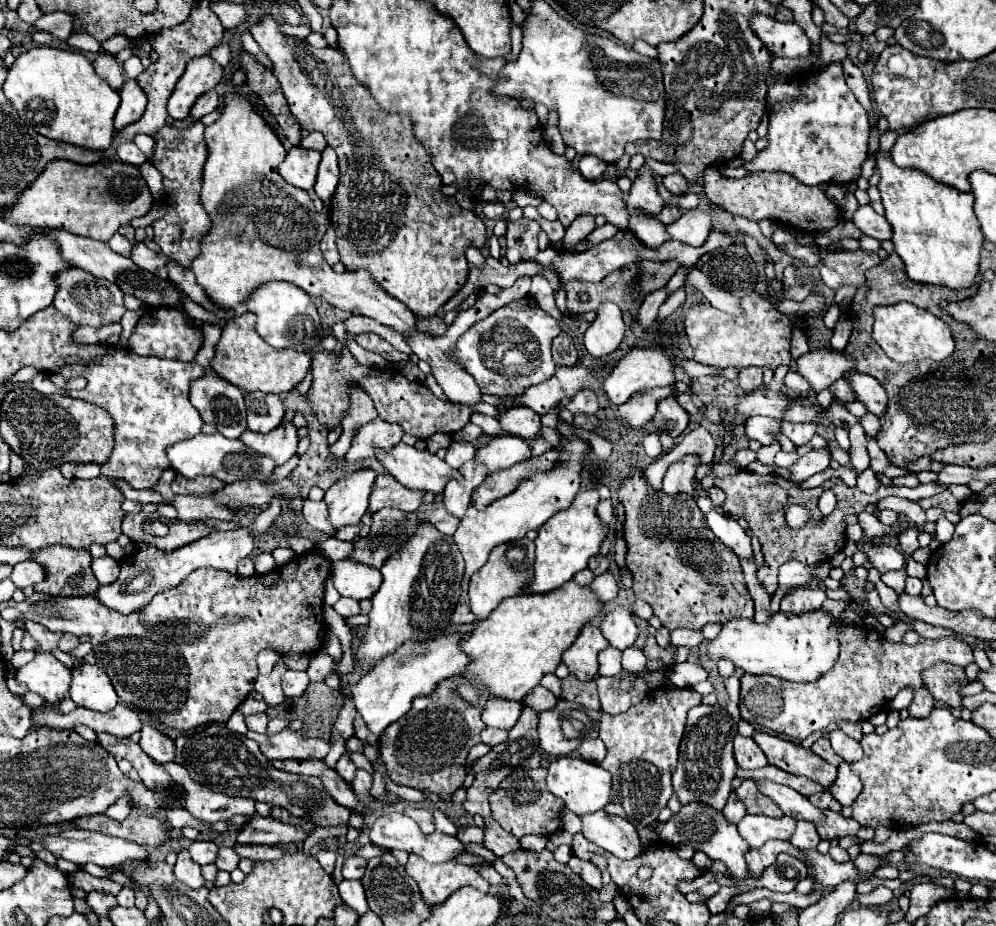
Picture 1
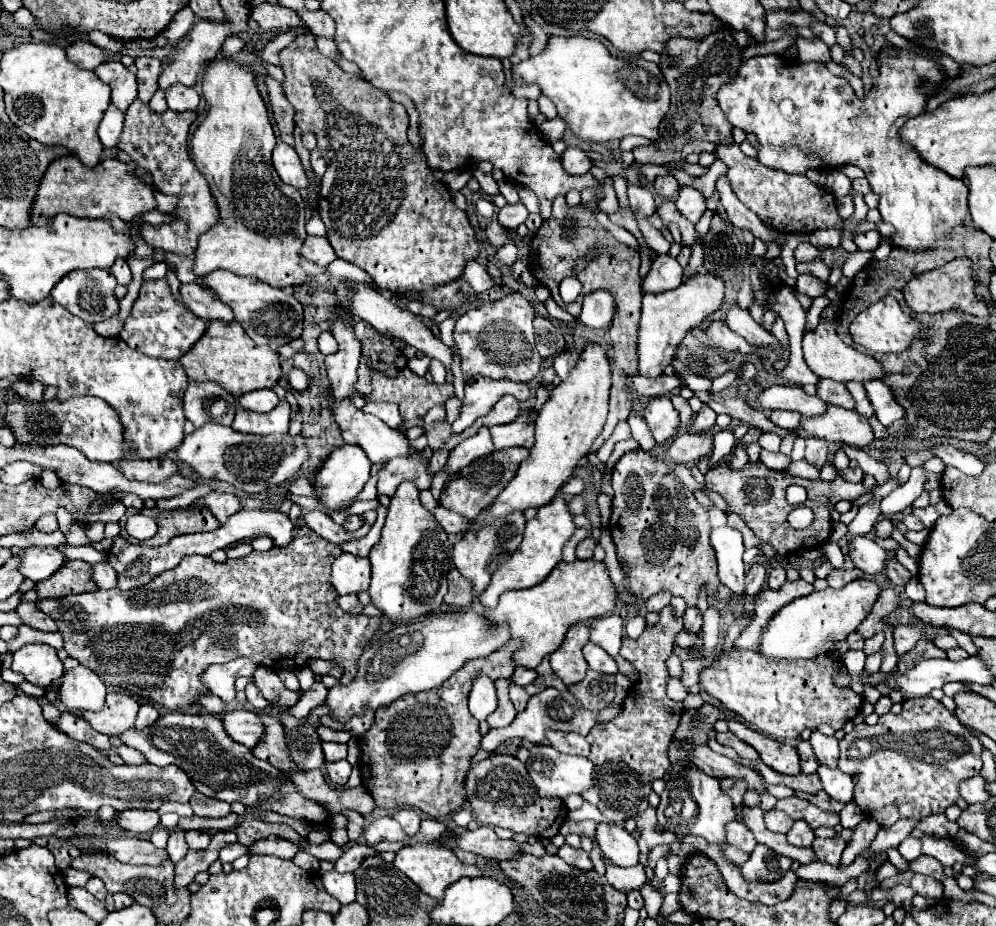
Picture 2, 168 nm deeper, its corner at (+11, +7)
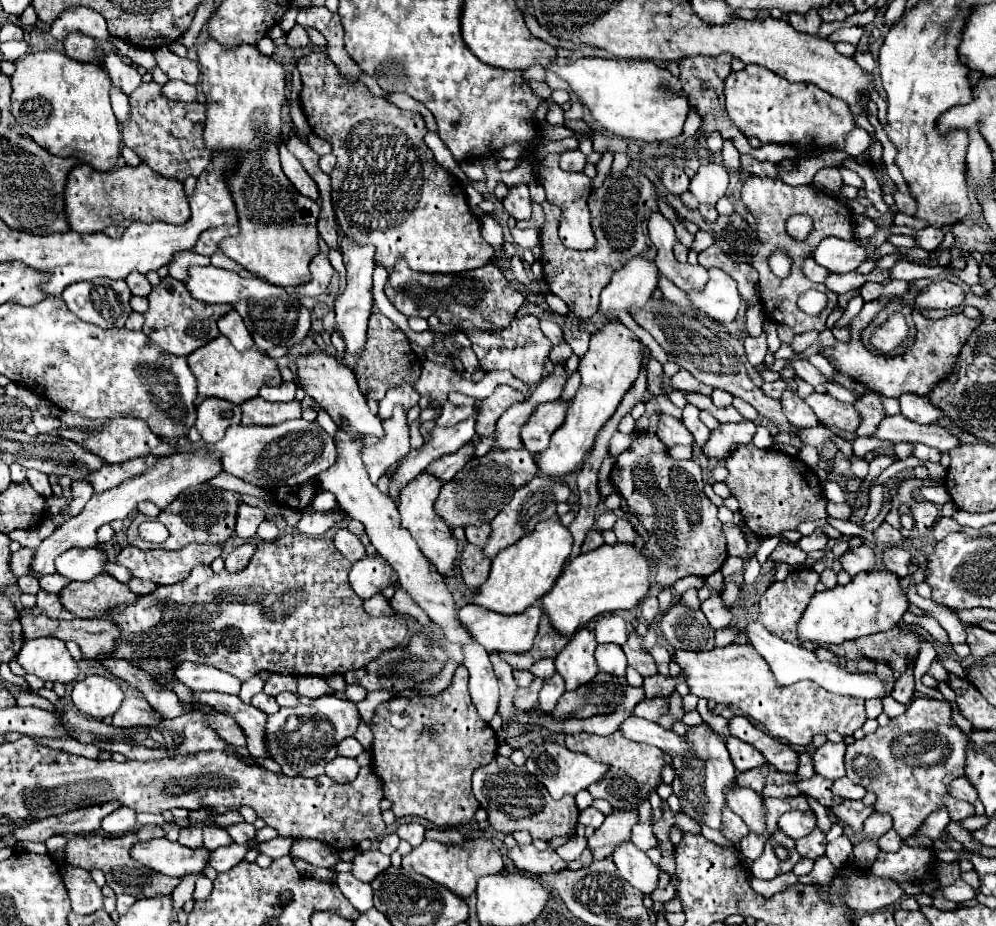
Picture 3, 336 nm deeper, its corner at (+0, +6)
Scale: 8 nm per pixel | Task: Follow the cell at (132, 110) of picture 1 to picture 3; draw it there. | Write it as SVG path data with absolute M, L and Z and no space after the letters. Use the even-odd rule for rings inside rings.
M117 53L105 55L103 63L105 63L105 69L107 69L111 81L117 87L121 87L125 95L129 95L133 89L137 89L141 85L141 75L137 73L137 69L133 65L125 65Z

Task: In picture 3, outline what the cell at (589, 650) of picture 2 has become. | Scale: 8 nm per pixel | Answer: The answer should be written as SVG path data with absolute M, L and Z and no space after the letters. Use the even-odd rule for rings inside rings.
M605 643L605 645L597 645L595 651L595 659L601 671L605 673L613 673L617 677L625 675L625 667L627 667L627 659L621 647L613 645L613 643Z

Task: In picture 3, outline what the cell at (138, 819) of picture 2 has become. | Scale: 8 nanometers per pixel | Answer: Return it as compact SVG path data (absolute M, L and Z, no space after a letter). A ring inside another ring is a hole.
M119 807L101 821L101 831L109 835L121 835L135 829L139 829L139 825L135 821L135 811L129 807Z

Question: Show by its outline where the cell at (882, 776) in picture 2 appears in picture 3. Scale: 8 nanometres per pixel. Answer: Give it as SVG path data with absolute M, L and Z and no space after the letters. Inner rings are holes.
M915 697L901 717L891 719L887 727L847 745L845 769L855 785L863 785L877 795L875 811L893 817L893 829L901 839L913 835L913 829L935 809L945 805L953 821L973 817L973 805L947 793L953 779L963 775L963 753L967 749L963 731L951 721L949 703L929 697Z

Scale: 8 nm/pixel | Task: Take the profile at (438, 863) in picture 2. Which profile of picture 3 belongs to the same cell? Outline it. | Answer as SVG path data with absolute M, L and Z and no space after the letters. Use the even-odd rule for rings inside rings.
M487 837L467 839L461 845L445 845L439 841L425 839L419 847L415 847L409 855L403 857L403 867L409 871L417 871L435 883L445 885L461 897L469 897L475 891L479 877L503 871L503 857L499 847Z

